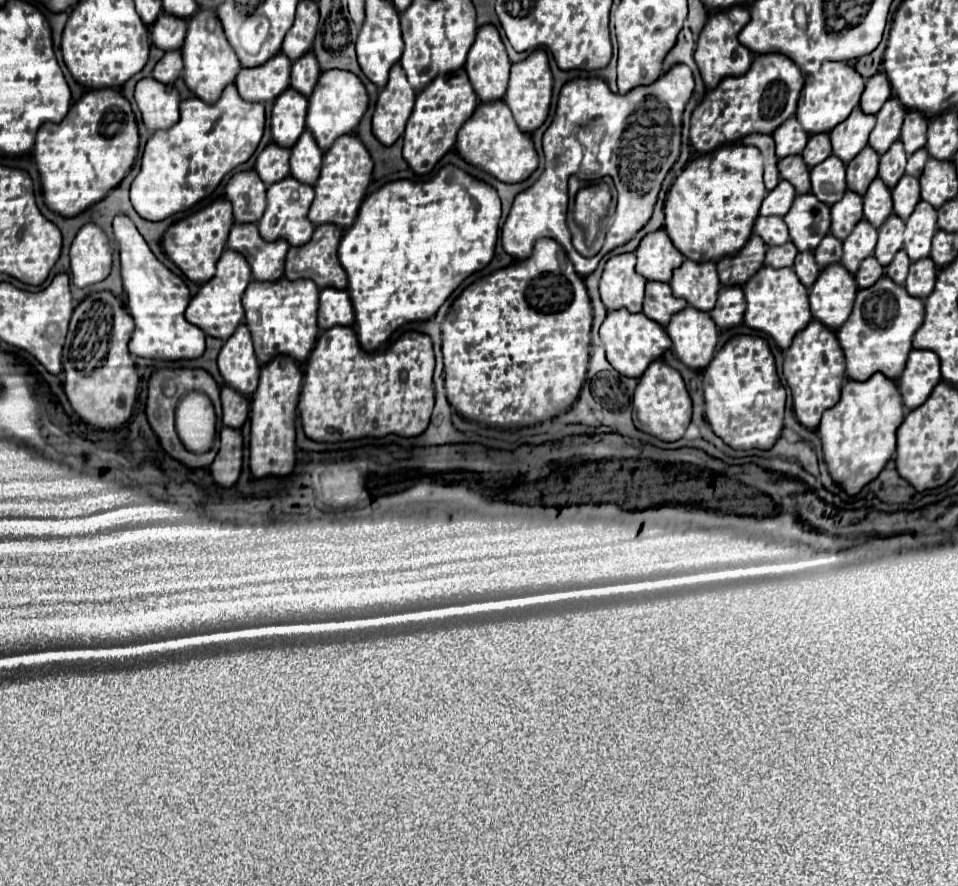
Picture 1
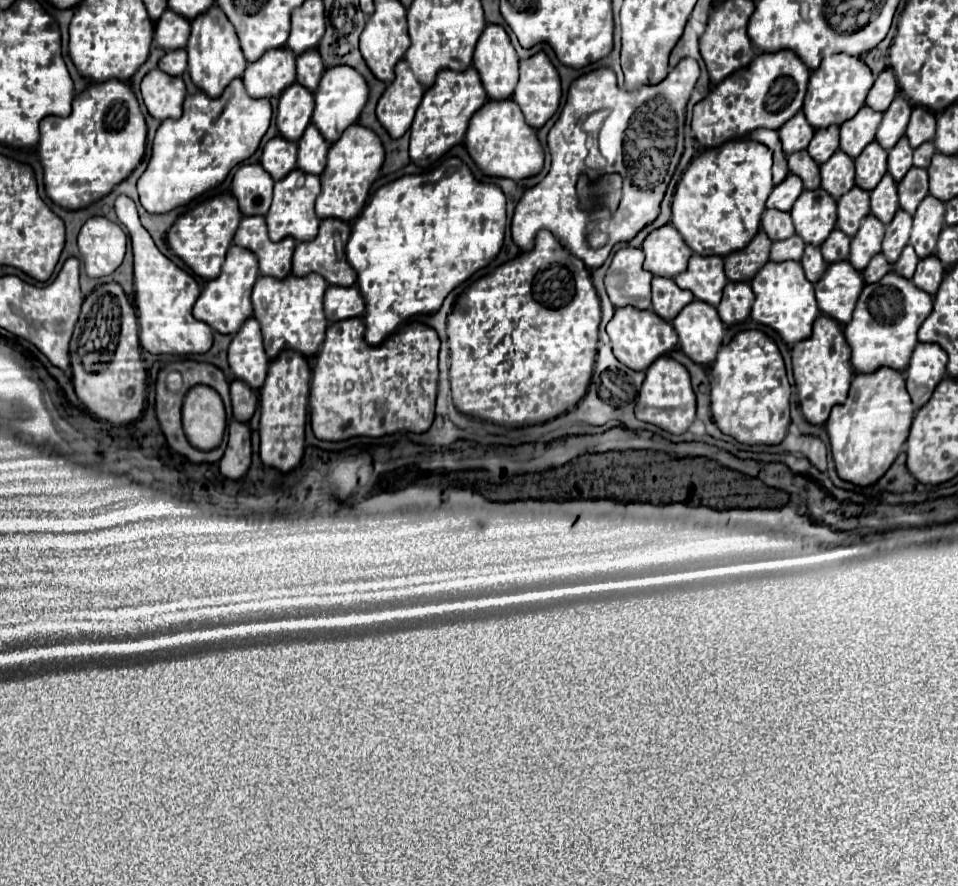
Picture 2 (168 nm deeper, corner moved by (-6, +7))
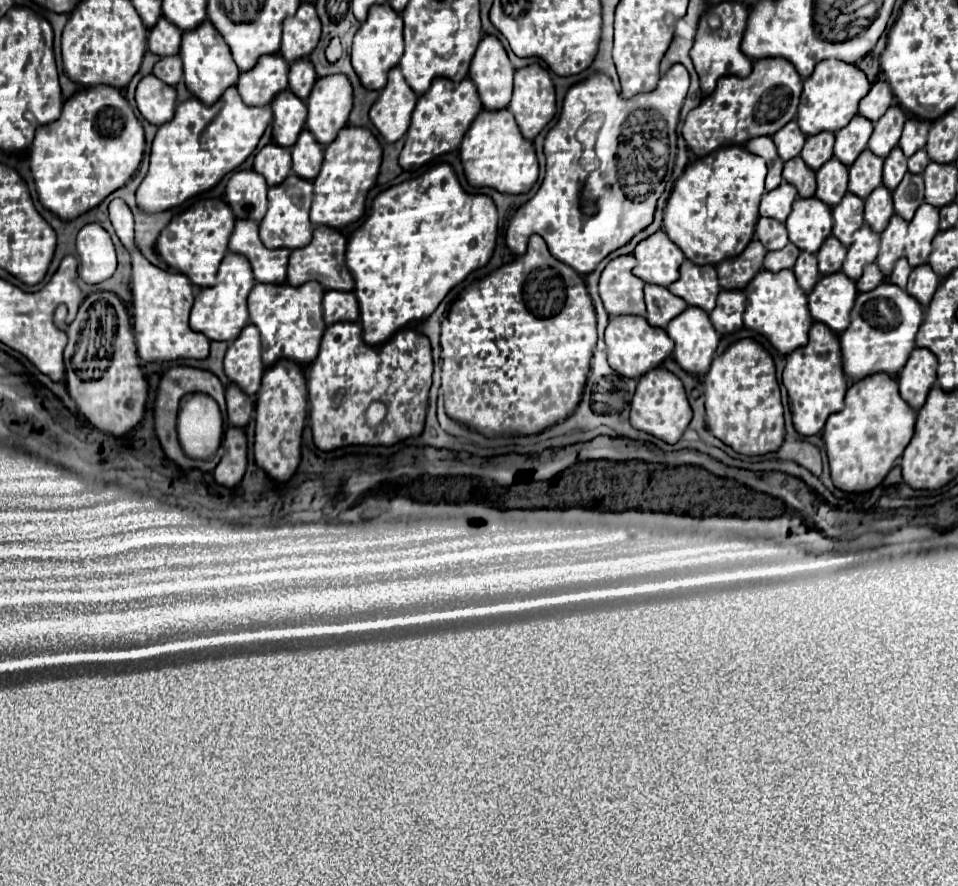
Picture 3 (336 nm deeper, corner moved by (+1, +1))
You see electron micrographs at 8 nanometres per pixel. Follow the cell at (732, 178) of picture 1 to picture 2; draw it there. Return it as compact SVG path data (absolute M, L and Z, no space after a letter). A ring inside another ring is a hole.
M729 140L691 160L673 196L673 226L685 244L701 256L727 256L745 248L759 232L765 202L773 190L773 152L755 140Z

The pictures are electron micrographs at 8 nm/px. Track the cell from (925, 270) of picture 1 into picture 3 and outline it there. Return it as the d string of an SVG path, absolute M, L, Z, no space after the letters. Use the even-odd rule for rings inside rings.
M924 264L924 266L916 266L908 278L908 294L912 298L916 298L920 302L920 306L928 306L936 288L940 284L940 278L934 274L934 270Z

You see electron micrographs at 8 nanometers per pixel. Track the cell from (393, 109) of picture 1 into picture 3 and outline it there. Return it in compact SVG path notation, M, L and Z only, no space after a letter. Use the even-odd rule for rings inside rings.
M398 66L392 68L388 72L386 88L380 92L378 100L370 110L370 118L374 126L388 142L396 142L406 134L416 100L418 96L406 84L400 68Z

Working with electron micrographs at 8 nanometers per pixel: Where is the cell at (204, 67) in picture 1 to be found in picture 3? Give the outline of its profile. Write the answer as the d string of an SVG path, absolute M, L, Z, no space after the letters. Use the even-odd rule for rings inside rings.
M204 20L196 30L188 30L182 34L182 48L180 58L184 62L184 80L186 88L204 104L214 104L226 88L234 86L240 70L236 68L236 62L232 60L230 48L224 42L222 34L212 26L210 20Z

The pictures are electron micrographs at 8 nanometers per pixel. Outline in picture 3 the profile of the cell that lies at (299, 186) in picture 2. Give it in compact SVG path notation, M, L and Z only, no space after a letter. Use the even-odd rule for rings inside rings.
M290 174L280 186L268 190L268 212L260 222L260 240L266 248L304 248L312 240L312 224L308 220L308 210L312 202L312 182L296 174Z

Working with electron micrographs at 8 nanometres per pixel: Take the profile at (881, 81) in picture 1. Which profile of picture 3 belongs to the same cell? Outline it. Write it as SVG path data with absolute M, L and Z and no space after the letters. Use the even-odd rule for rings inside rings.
M878 80L872 90L860 100L860 116L868 118L870 122L878 122L880 116L894 104L894 94L888 82Z

